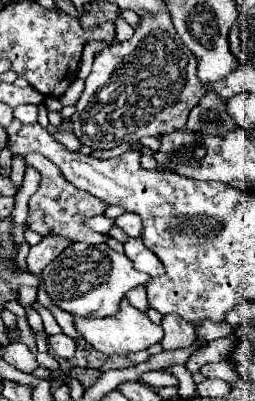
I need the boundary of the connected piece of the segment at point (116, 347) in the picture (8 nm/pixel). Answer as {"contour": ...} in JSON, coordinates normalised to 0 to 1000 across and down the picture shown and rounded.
{"contour":[[[494,743],[471,753],[471,773],[424,793],[345,793],[345,788],[298,788],[290,783],[290,818],[322,833],[322,843],[361,868],[376,868],[408,883],[541,878],[541,873],[573,873],[580,863],[635,848],[635,818],[620,808],[596,808],[565,778],[510,763],[510,753]]]}

